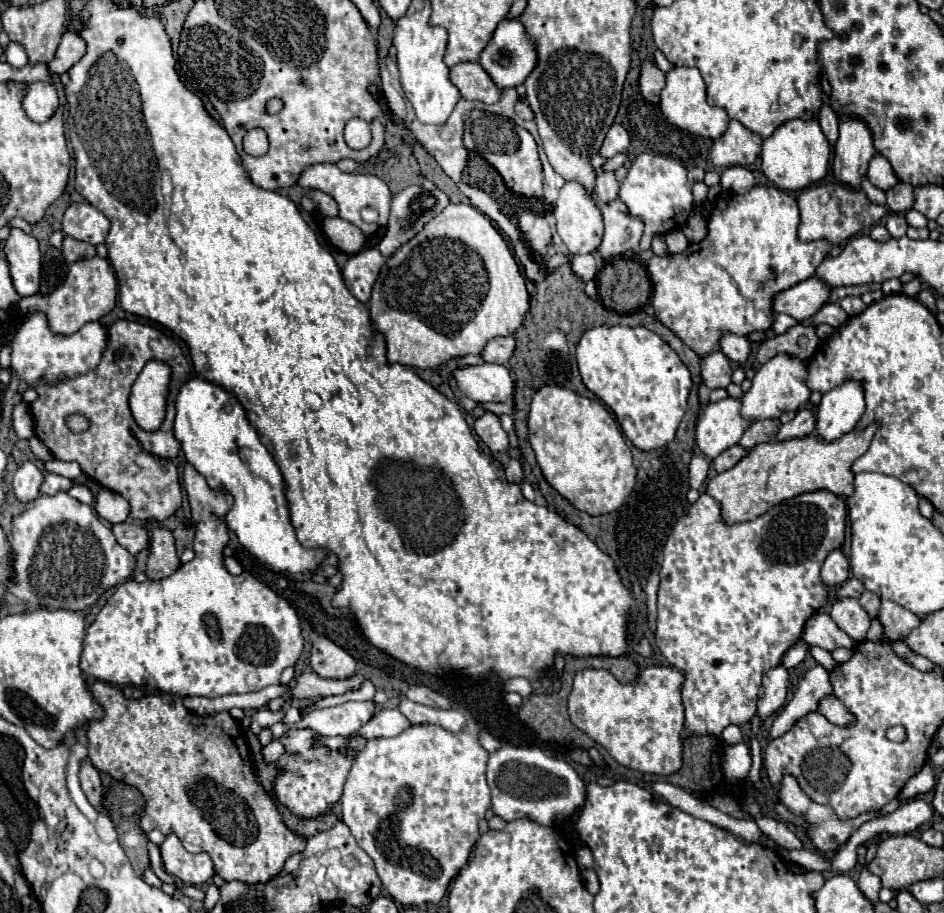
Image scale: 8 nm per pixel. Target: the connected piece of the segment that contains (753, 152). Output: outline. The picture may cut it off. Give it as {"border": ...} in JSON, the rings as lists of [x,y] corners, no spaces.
{"border":[[[731,120],[727,130],[711,144],[711,162],[717,168],[727,166],[749,166],[761,152],[763,140],[743,128],[737,120]]]}

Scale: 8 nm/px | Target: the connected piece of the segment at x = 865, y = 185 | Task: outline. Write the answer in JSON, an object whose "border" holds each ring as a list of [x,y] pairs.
{"border":[[[867,176],[861,178],[861,190],[867,194],[867,198],[869,198],[871,202],[875,202],[875,204],[883,204],[883,202],[885,202],[885,192],[879,190],[879,188],[875,188],[875,186],[867,180]]]}

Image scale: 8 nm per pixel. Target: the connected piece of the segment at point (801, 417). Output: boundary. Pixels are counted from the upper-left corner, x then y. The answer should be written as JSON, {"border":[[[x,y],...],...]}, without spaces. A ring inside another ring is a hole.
{"border":[[[801,408],[801,410],[797,410],[797,414],[795,414],[795,418],[791,422],[781,426],[781,430],[779,430],[775,440],[801,438],[801,436],[807,436],[807,434],[815,432],[815,428],[817,428],[815,412],[811,408]]]}

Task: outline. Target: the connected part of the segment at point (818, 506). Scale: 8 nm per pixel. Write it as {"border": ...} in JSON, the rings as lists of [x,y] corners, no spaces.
{"border":[[[817,490],[817,492],[809,492],[809,494],[795,496],[791,500],[785,500],[781,504],[777,504],[775,508],[771,508],[769,512],[765,512],[763,516],[749,520],[749,522],[741,522],[741,524],[727,524],[721,516],[719,502],[713,496],[709,496],[707,492],[701,492],[699,500],[689,506],[687,514],[677,520],[677,524],[673,526],[673,532],[663,548],[655,640],[657,640],[657,646],[663,652],[663,656],[669,660],[669,664],[685,672],[685,682],[683,682],[681,694],[683,694],[683,706],[687,708],[687,714],[685,714],[685,726],[681,732],[681,740],[687,740],[691,736],[721,736],[723,728],[727,728],[729,724],[741,726],[751,720],[751,716],[757,710],[757,692],[759,692],[759,684],[761,684],[761,674],[767,668],[781,664],[781,658],[787,652],[787,648],[793,646],[797,640],[801,640],[805,622],[827,602],[827,590],[821,582],[819,570],[821,570],[821,564],[827,558],[827,554],[843,546],[845,526],[847,526],[845,502],[839,496],[825,492],[825,490]]]}

